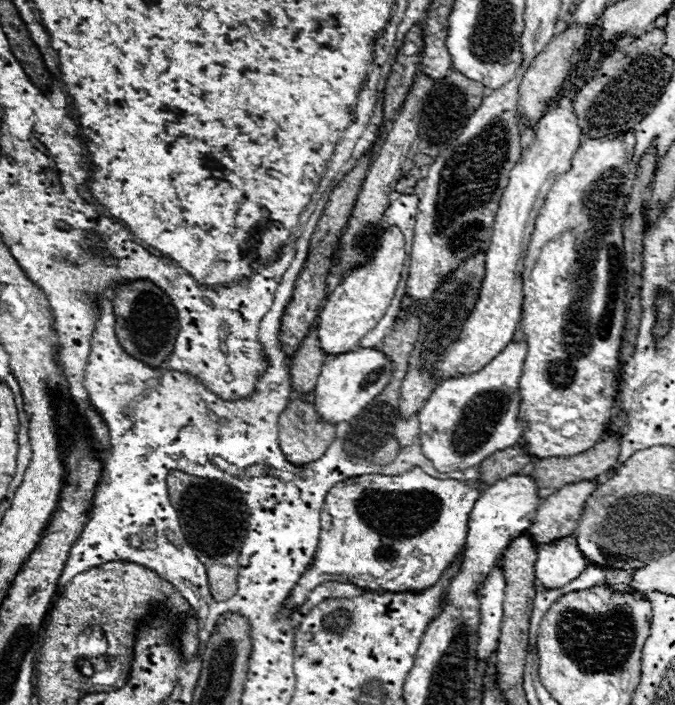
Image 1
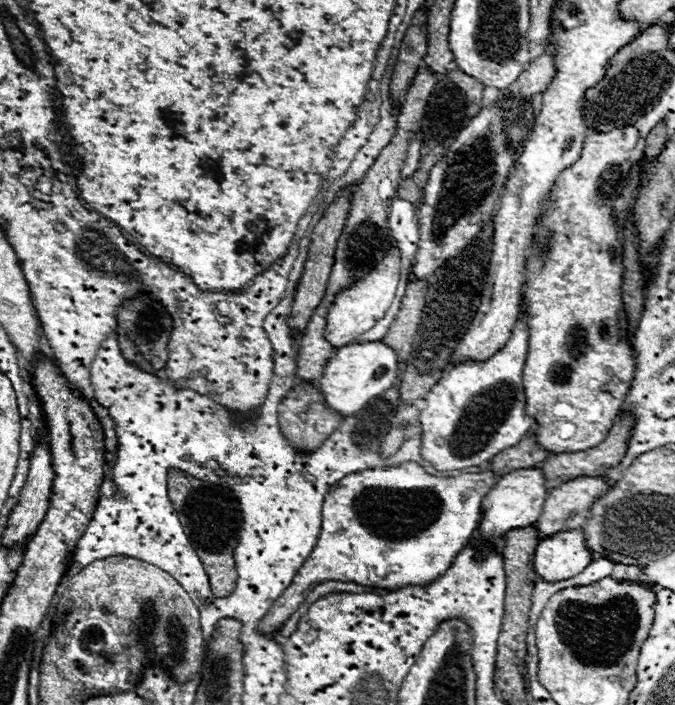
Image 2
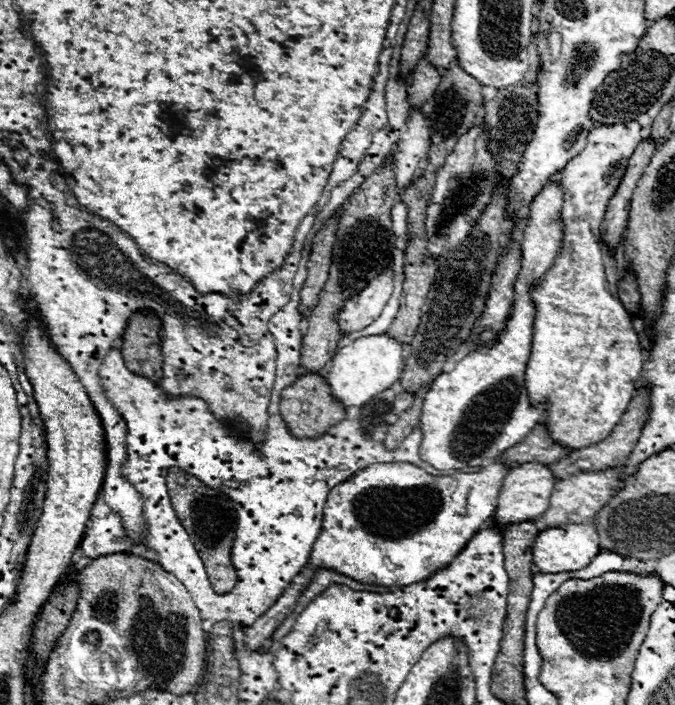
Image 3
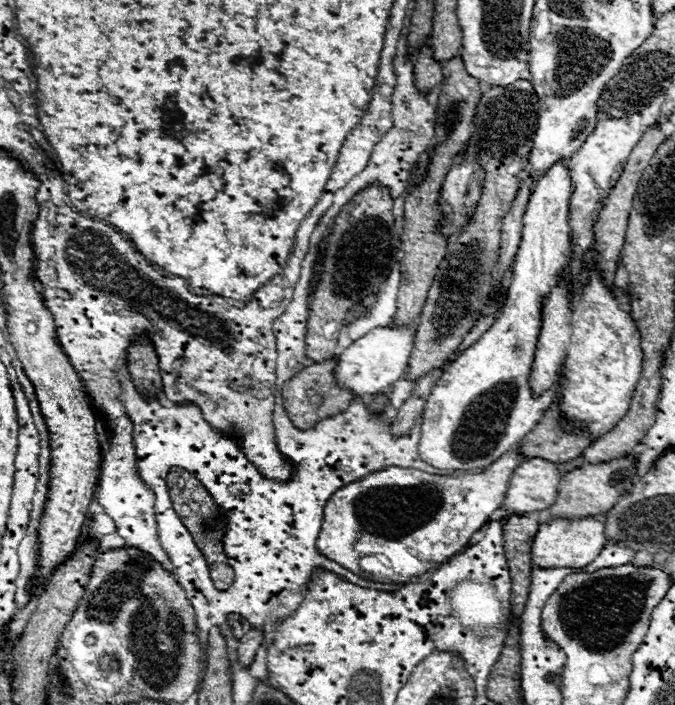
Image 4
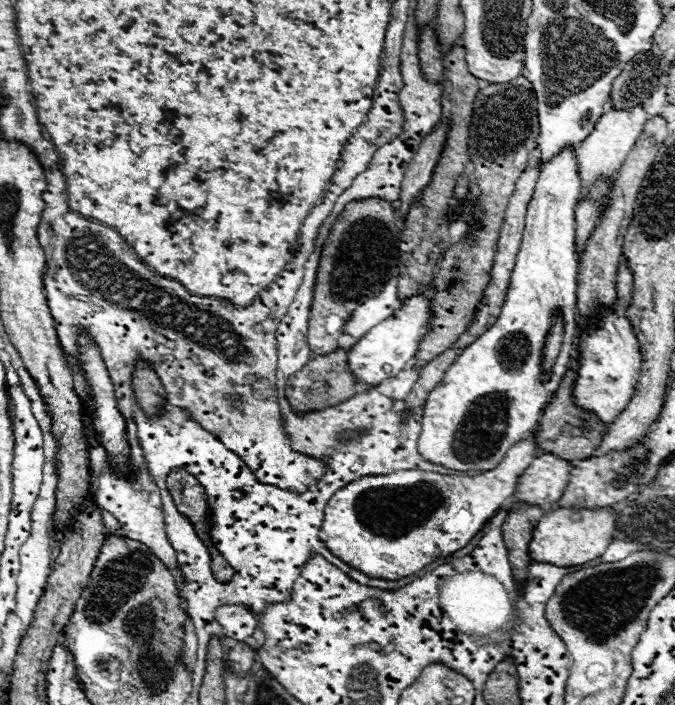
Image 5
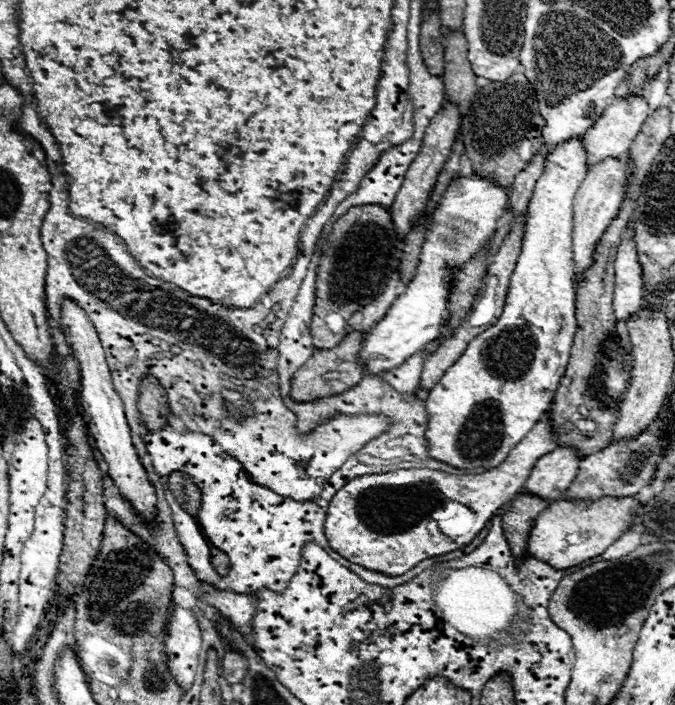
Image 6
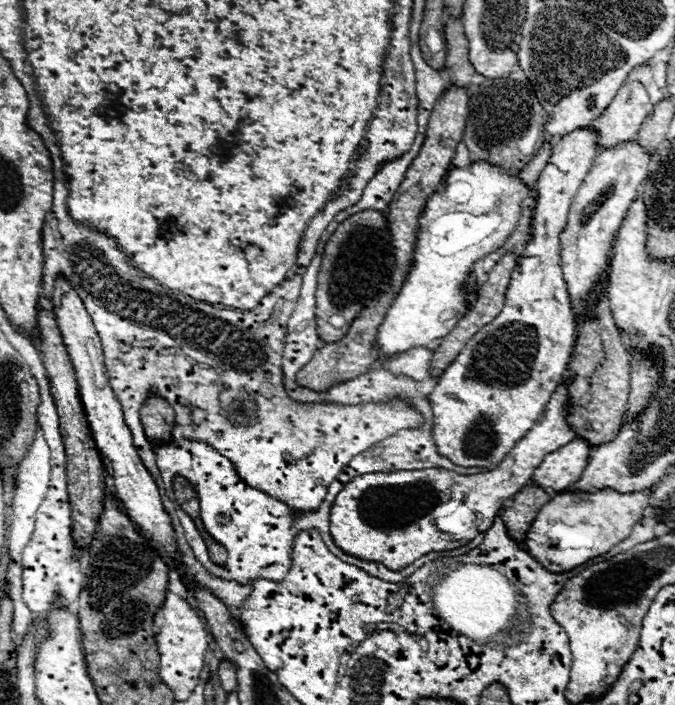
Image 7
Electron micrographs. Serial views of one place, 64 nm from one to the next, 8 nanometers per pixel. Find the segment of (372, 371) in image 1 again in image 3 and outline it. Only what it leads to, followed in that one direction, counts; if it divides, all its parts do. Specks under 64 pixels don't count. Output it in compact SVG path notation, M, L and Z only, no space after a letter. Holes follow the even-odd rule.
M388 334L366 336L366 338L354 340L352 344L340 348L334 354L326 372L326 382L330 386L332 396L344 408L350 408L350 406L360 408L376 394L392 388L400 380L402 366L404 366L404 356L402 356L402 346L398 342L394 342Z

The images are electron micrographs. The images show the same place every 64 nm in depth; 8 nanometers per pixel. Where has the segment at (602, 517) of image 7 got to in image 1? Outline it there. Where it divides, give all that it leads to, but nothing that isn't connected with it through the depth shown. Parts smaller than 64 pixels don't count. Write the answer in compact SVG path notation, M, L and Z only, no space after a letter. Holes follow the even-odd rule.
M566 536L552 544L538 548L536 560L536 578L542 582L544 588L562 588L568 582L576 580L586 564L586 558L578 550L576 538Z

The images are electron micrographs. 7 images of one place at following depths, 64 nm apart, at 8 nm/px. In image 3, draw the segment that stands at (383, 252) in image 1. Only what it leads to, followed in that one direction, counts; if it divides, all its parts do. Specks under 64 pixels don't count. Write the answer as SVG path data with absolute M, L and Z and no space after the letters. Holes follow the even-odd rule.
M390 262L388 268L382 274L378 274L364 290L360 290L358 294L350 296L344 302L340 314L336 316L340 336L360 332L366 326L370 326L382 314L388 298L392 296L392 290L394 290L394 270Z

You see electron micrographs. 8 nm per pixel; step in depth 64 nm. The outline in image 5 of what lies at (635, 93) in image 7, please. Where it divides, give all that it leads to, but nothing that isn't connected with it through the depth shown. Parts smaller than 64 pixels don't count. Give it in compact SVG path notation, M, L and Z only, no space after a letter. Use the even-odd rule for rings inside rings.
M632 108L632 110L608 110L606 114L602 114L602 118L598 120L594 132L586 138L586 142L582 142L582 146L576 148L576 164L578 164L578 176L582 178L582 190L580 190L580 198L588 196L588 188L600 178L600 176L608 176L614 178L618 168L624 164L628 152L632 150L634 142L638 140L638 136L642 134L642 128L646 124L646 112L642 108Z

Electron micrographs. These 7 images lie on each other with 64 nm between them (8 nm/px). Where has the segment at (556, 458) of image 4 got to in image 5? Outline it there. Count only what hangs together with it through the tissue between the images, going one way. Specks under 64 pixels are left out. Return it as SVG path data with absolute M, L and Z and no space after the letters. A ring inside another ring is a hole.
M576 360L570 362L568 374L564 376L558 394L554 394L554 400L550 402L550 406L544 410L544 416L540 418L540 424L536 428L536 436L534 440L538 442L538 448L542 454L554 454L562 460L582 460L588 458L592 454L592 450L598 448L606 426L590 412L584 412L580 408L576 408L572 404L572 384L574 384L574 376L576 376Z

